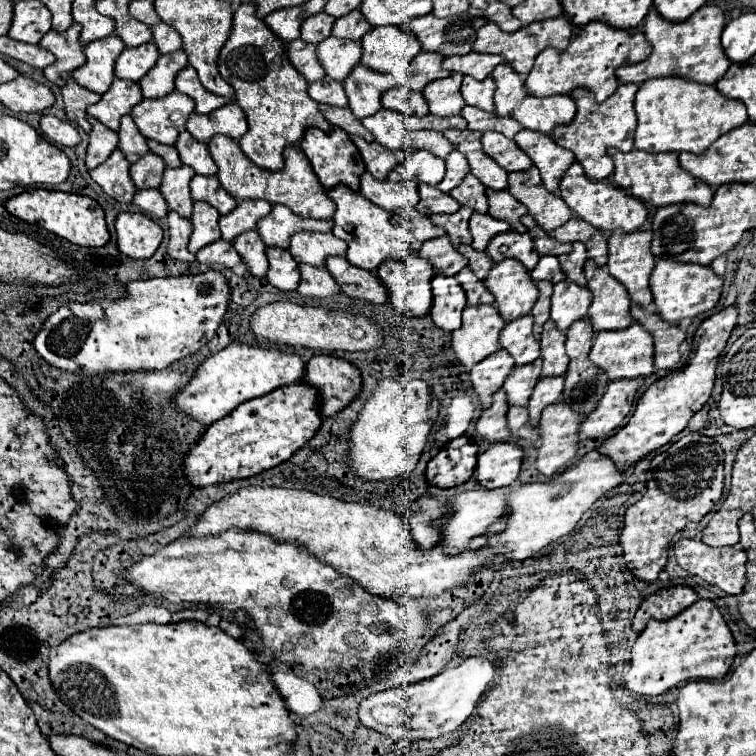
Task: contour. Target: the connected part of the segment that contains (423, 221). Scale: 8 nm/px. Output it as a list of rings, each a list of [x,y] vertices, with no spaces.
[[[410,210],[410,220],[414,224],[414,248],[416,250],[422,246],[422,242],[430,238],[440,238],[446,234],[440,226],[434,226],[428,216],[422,216],[416,210]]]

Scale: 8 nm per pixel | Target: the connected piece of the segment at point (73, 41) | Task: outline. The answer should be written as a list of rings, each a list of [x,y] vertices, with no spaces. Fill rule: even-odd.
[[[72,24],[66,32],[58,34],[56,30],[50,30],[40,42],[38,46],[44,50],[50,50],[56,56],[56,62],[50,64],[48,68],[44,68],[44,76],[56,84],[56,86],[64,86],[64,74],[70,74],[72,70],[80,68],[86,62],[84,56],[84,48],[80,44],[80,26]]]

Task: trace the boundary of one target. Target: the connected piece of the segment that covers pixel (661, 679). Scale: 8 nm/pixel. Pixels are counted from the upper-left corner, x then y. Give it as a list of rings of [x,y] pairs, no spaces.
[[[698,600],[690,606],[690,610],[682,610],[678,618],[648,622],[632,648],[632,660],[628,664],[624,686],[640,696],[658,696],[684,680],[722,680],[730,670],[734,656],[736,644],[718,604],[714,600]]]

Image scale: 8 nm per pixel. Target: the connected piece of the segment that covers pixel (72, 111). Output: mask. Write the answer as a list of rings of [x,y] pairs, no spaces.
[[[66,76],[66,86],[62,88],[62,98],[64,98],[64,108],[66,108],[68,120],[88,132],[90,122],[86,120],[86,106],[96,104],[100,100],[100,94],[82,88],[70,76]]]

